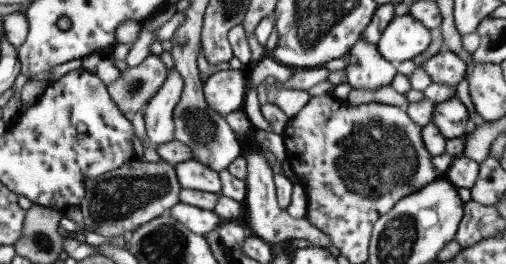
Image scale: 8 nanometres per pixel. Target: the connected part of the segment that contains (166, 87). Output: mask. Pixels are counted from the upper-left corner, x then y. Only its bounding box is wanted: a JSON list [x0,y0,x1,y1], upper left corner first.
[143,71,183,145]

